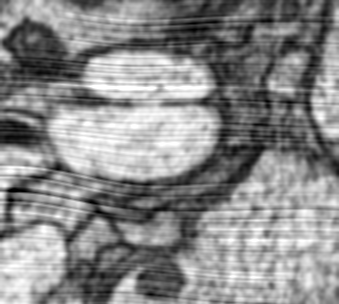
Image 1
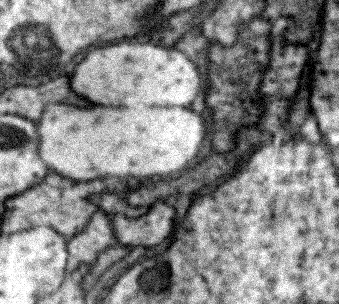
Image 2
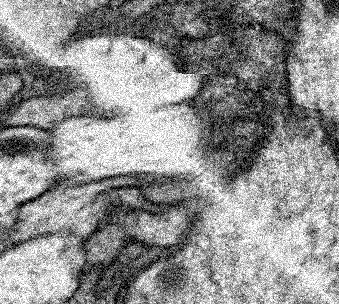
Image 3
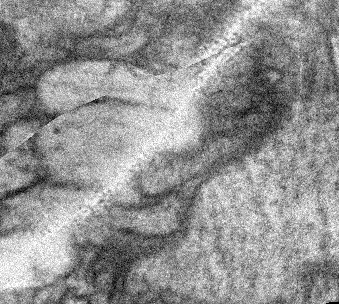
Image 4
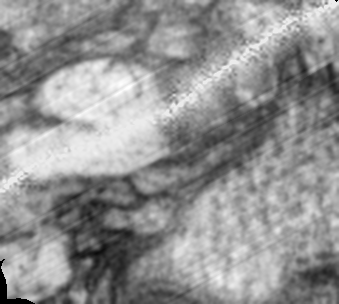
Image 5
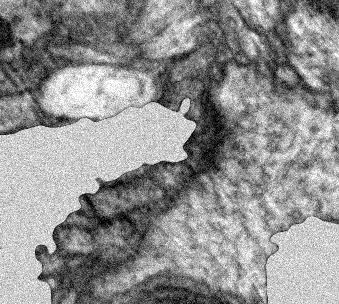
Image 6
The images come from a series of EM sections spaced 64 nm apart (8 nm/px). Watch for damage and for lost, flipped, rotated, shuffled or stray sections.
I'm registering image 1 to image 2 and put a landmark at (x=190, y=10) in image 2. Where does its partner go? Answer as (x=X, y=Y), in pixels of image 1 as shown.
(x=191, y=16)

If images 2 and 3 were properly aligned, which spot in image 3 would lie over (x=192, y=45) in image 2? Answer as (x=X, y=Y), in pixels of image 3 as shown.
(x=171, y=35)

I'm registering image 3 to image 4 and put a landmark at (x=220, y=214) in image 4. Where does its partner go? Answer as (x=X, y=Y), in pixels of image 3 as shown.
(x=217, y=237)

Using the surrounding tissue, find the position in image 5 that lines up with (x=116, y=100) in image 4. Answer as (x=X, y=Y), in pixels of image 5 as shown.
(x=78, y=122)

